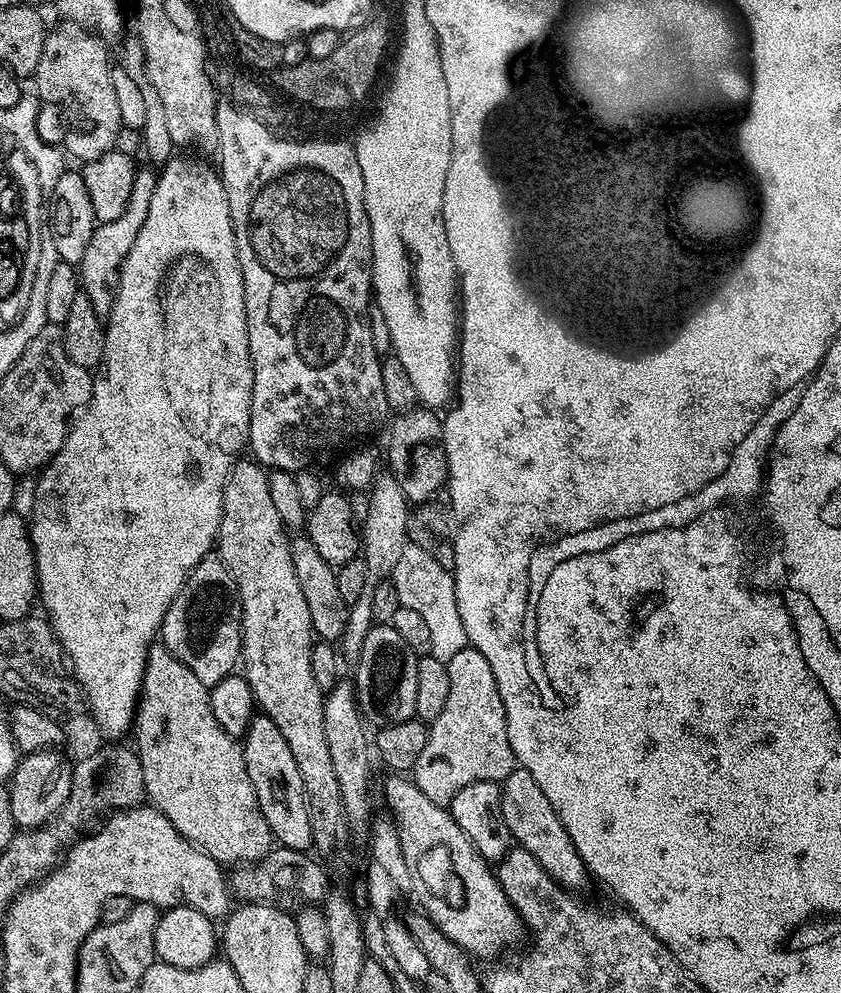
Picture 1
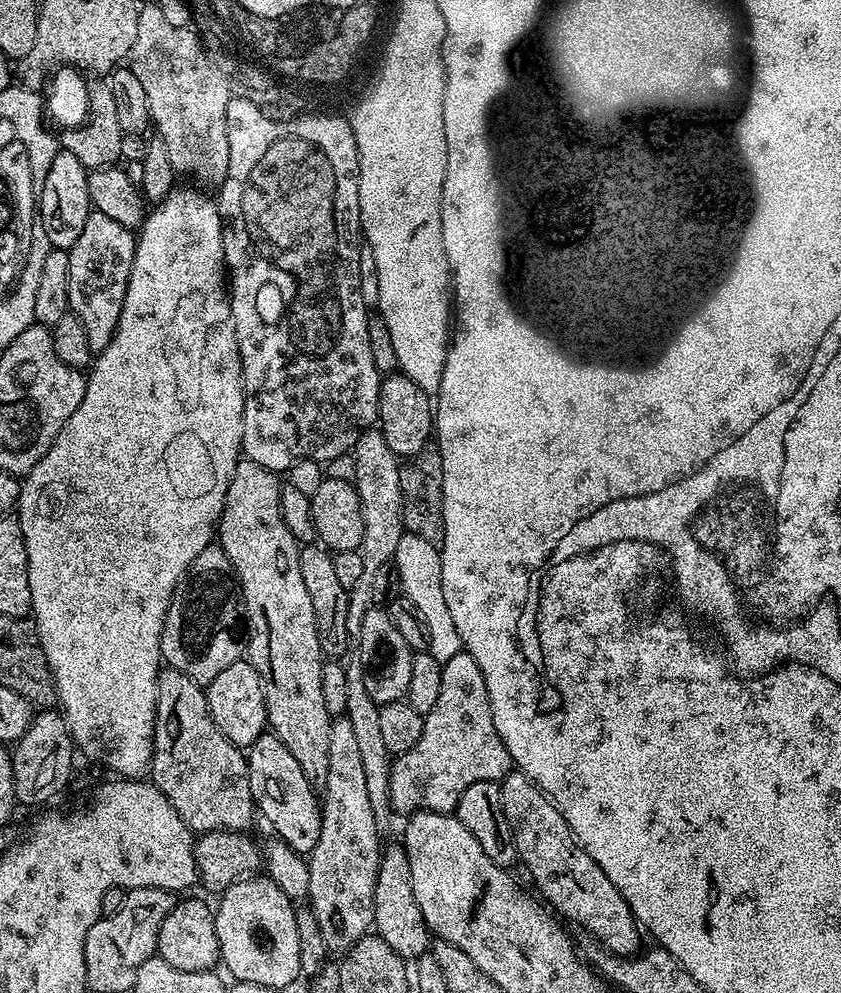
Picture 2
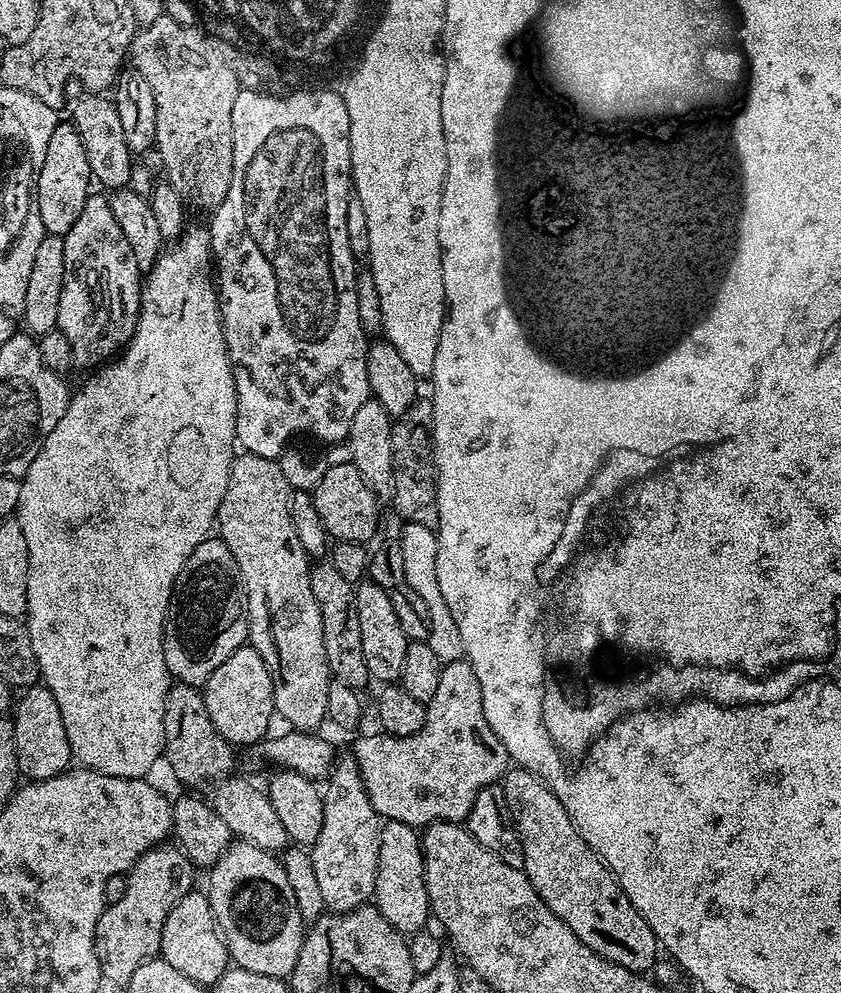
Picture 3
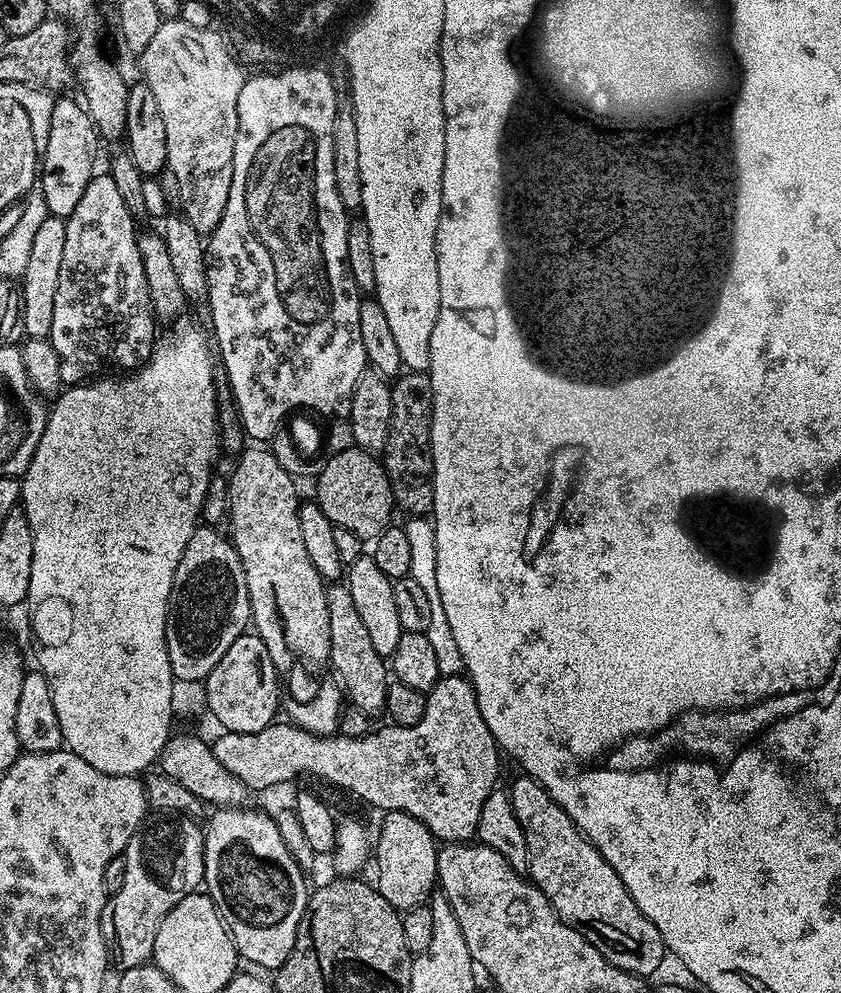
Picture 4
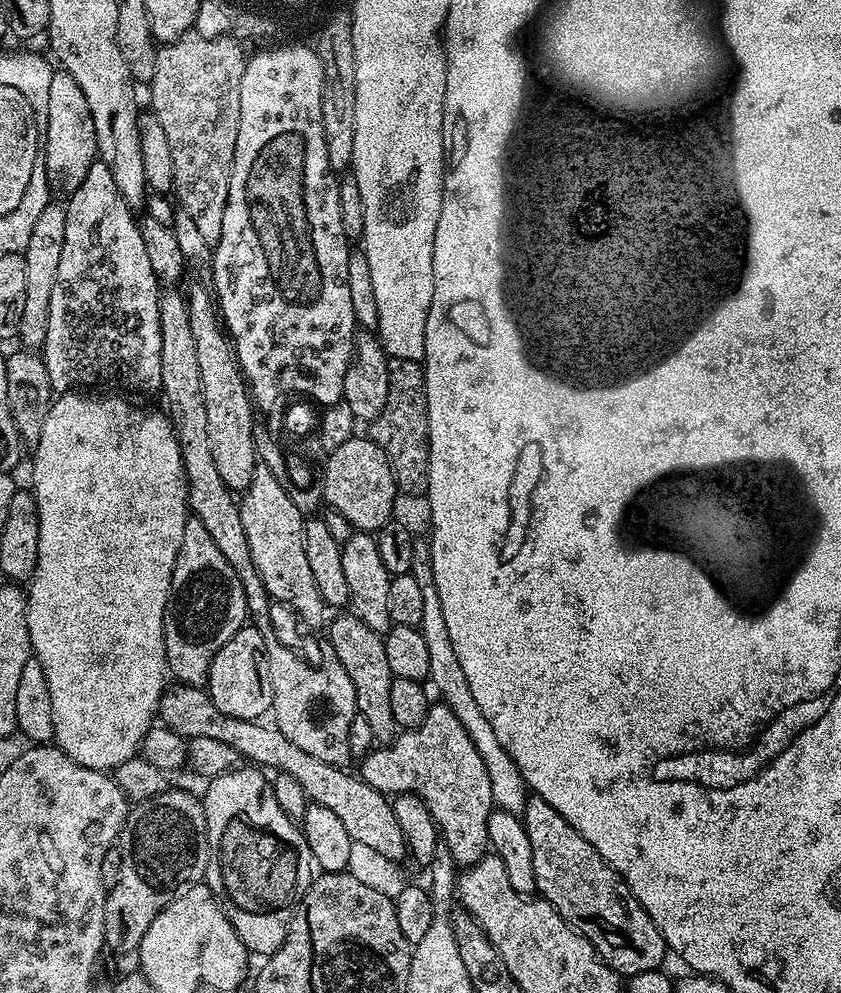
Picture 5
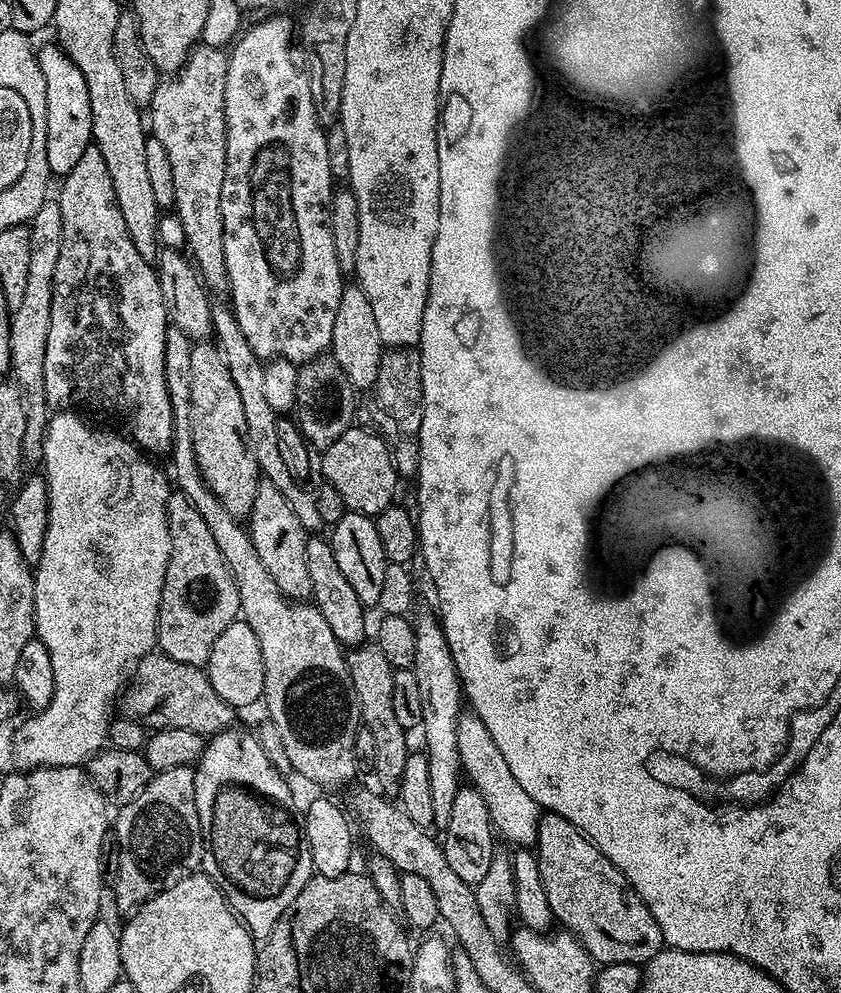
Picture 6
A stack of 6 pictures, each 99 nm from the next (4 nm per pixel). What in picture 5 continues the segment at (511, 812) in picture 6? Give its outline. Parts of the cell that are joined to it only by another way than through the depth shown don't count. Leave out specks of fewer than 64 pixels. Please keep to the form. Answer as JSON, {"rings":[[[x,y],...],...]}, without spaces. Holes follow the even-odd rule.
{"rings":[[[417,538],[414,542],[414,562],[410,573],[418,578],[418,586],[422,586],[422,622],[418,625],[422,638],[426,638],[426,651],[430,654],[430,670],[428,675],[431,683],[436,683],[440,691],[439,699],[454,710],[454,714],[470,734],[470,740],[474,746],[478,746],[478,754],[482,757],[482,763],[486,766],[486,775],[490,777],[490,794],[492,803],[499,811],[523,813],[530,795],[530,789],[525,784],[514,758],[506,754],[502,742],[498,742],[494,734],[494,726],[486,722],[486,714],[474,702],[474,694],[470,694],[470,682],[466,682],[466,674],[458,662],[458,654],[454,654],[454,642],[450,642],[450,634],[446,630],[446,618],[442,618],[442,606],[434,587],[432,577],[432,550],[427,539]]]}

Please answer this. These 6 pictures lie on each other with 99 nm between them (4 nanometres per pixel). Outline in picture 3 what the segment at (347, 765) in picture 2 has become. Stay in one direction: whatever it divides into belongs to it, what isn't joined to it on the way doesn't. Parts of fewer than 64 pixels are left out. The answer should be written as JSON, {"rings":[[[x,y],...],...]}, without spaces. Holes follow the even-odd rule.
{"rings":[[[337,755],[326,783],[328,785],[322,788],[322,834],[318,834],[318,838],[310,845],[310,855],[325,909],[332,914],[343,914],[354,912],[373,899],[382,818],[374,810],[370,794],[366,794],[355,756]]]}

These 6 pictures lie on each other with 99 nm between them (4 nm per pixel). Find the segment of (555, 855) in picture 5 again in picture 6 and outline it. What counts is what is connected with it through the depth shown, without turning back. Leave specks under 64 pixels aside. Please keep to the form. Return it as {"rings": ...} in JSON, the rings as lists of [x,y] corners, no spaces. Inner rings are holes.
{"rings":[[[544,812],[543,815],[541,815],[540,821],[538,822],[538,838],[534,845],[534,851],[538,858],[538,866],[542,870],[542,886],[546,886],[546,898],[550,898],[550,910],[552,911],[553,917],[555,917],[559,923],[560,920],[564,923],[561,925],[579,940],[580,945],[590,953],[593,961],[595,961],[597,965],[639,964],[644,966],[665,947],[664,939],[662,938],[662,930],[658,930],[658,922],[654,922],[654,914],[650,914],[650,910],[642,902],[640,895],[628,885],[628,879],[620,873],[618,866],[614,866],[614,862],[610,862],[610,858],[606,858],[606,854],[602,854],[602,850],[598,850],[598,846],[594,846],[573,824],[566,822],[566,818],[562,818],[562,814]]]}

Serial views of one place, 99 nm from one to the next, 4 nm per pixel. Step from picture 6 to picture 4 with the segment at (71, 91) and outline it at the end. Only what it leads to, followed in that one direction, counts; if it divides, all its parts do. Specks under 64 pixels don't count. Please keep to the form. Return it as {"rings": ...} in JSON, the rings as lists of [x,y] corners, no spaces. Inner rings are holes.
{"rings":[[[57,99],[46,122],[48,141],[42,144],[42,159],[38,164],[38,191],[46,198],[48,215],[66,218],[74,214],[74,206],[82,199],[96,168],[96,151],[102,145],[88,109],[79,99]]]}

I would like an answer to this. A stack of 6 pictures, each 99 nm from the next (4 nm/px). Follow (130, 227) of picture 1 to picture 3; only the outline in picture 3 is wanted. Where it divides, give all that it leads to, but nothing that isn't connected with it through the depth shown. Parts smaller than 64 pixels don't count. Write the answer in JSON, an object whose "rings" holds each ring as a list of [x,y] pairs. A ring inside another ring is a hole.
{"rings":[[[89,195],[86,206],[82,206],[82,214],[78,214],[78,222],[74,222],[74,226],[63,237],[66,262],[56,326],[59,332],[66,334],[66,342],[70,342],[73,365],[77,369],[92,370],[111,361],[132,341],[140,317],[142,273],[138,262],[134,262],[134,254],[130,254],[130,246],[122,235],[122,226],[118,226],[118,221],[114,218],[114,210],[110,208],[107,195]]]}

